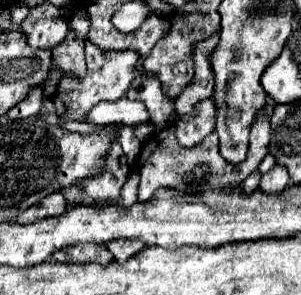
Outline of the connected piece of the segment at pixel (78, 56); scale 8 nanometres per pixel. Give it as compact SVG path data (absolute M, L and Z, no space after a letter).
M72 31L68 37L52 49L52 63L58 65L64 73L72 73L76 77L82 77L86 71L84 63L84 39L78 39Z

